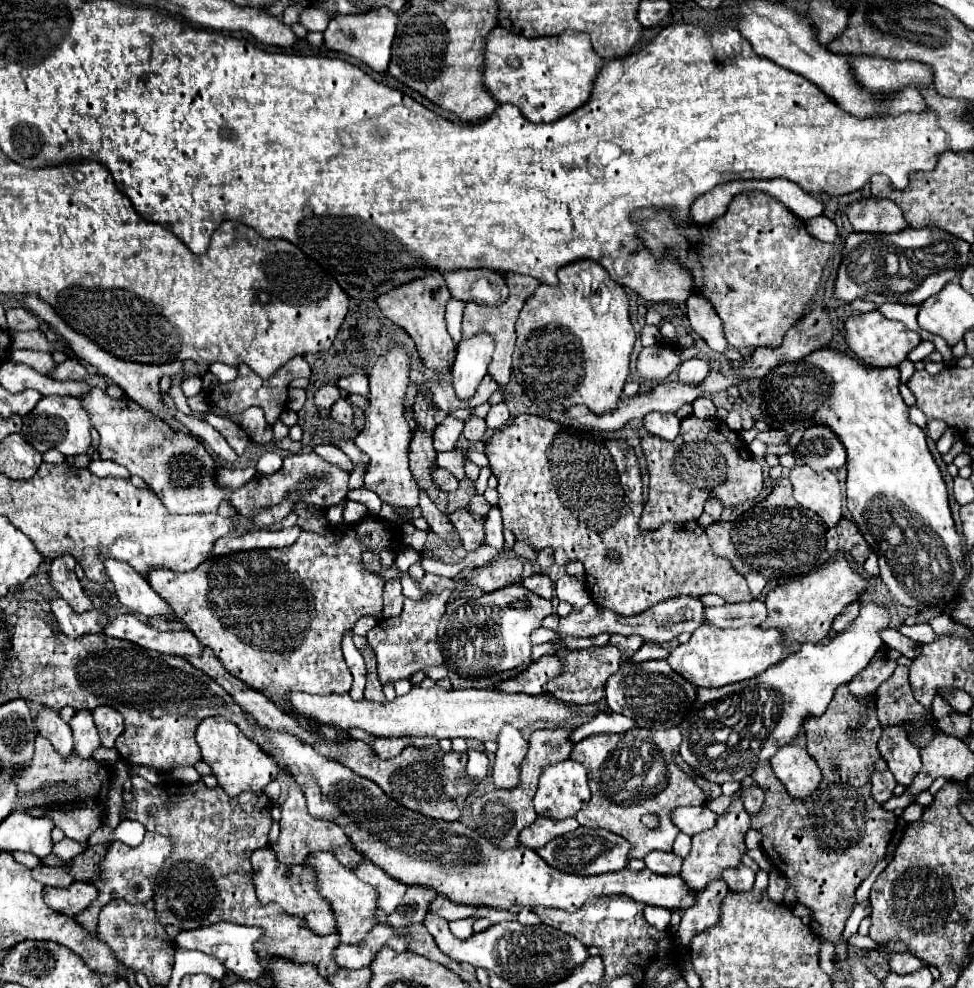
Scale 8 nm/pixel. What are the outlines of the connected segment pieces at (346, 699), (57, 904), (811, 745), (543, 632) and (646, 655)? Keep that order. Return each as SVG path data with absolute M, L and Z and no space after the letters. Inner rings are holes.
M413 685L407 695L395 697L391 703L377 701L353 701L349 693L329 693L329 695L311 695L291 691L287 695L291 709L297 715L305 715L307 719L315 719L321 725L331 725L343 729L363 729L375 737L437 737L437 739L497 739L501 727L511 723L519 731L533 725L537 719L563 723L573 717L573 713L551 695L525 695L525 693L503 693L503 691L487 691L487 689L423 689Z
M73 881L65 889L45 887L45 903L53 911L59 911L59 913L65 913L71 917L85 911L97 897L99 897L97 887L91 883L81 883L81 881Z
M841 685L835 691L823 715L805 717L803 731L807 739L807 749L823 773L819 787L809 797L795 799L787 793L785 785L773 775L767 761L757 763L751 777L765 791L765 803L757 815L751 815L751 827L763 835L763 843L761 843L763 851L773 861L777 871L781 871L781 875L785 875L789 883L795 887L799 903L815 911L815 917L821 923L819 939L837 943L837 957L843 959L847 955L847 943L841 941L841 933L843 933L845 921L849 919L855 907L855 889L873 871L875 863L885 857L885 849L897 827L897 817L891 811L885 811L883 805L873 801L871 797L871 775L875 773L877 759L881 759L877 751L877 739L881 737L881 731L883 731L877 719L877 701L875 697L857 699L855 695L851 695L847 685ZM859 717L865 717L867 721L861 723L859 729L851 729L849 721Z
M541 627L541 629L537 629L537 631L531 635L531 643L533 643L533 645L539 645L539 643L547 643L547 641L555 639L557 635L559 635L557 631L551 631L551 629L545 629L545 627Z
M643 643L635 655L631 657L633 663L639 663L639 661L647 661L647 659L667 659L669 657L669 651L663 649L663 647L653 647L649 643Z

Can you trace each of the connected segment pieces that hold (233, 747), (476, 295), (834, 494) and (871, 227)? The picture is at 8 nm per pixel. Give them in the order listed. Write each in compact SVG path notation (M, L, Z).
M211 717L201 721L195 739L199 743L203 761L213 769L213 775L227 795L239 795L241 791L261 791L279 773L279 765L275 763L275 759L227 719Z
M455 269L441 273L449 293L461 301L501 305L507 299L507 285L499 273L491 269Z
M795 465L789 473L789 479L793 483L795 499L815 511L829 527L835 527L841 519L843 499L841 499L841 487L833 471L815 473L807 465Z
M863 199L851 203L847 215L857 233L899 233L909 227L903 211L891 199Z

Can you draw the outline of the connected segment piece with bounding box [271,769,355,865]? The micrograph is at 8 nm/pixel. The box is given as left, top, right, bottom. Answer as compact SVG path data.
M283 769L287 773L287 783L289 783L289 797L285 799L285 803L281 805L281 819L279 819L279 825L281 825L281 835L279 839L271 845L277 853L277 859L287 863L287 865L293 865L293 863L305 863L307 857L313 853L313 851L337 851L341 847L355 847L351 843L351 839L343 833L343 829L333 823L333 821L327 821L327 819L317 819L313 817L309 811L307 811L307 803L305 803L305 795L301 791L301 787L297 785L295 777Z

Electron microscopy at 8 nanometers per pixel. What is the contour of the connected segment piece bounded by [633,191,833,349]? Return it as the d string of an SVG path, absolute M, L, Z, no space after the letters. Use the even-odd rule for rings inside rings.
M745 193L733 197L727 213L707 225L677 225L665 211L641 209L633 215L641 221L639 235L655 255L665 249L673 249L677 259L693 273L695 289L711 301L717 315L723 321L727 343L735 349L757 349L757 347L779 347L787 331L803 319L805 307L813 303L819 287L823 269L831 257L833 243L823 243L807 233L805 223L797 219L783 203L765 193Z

